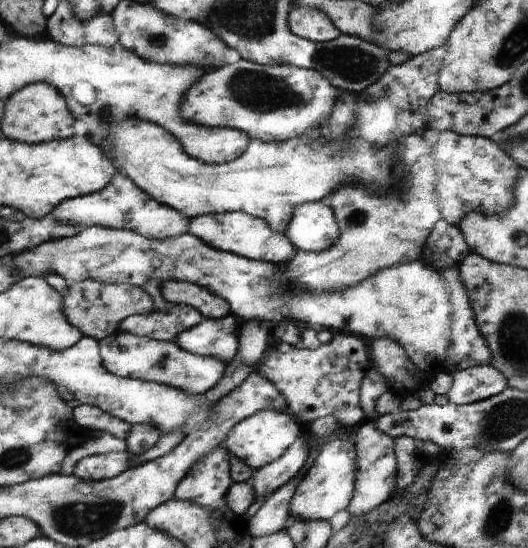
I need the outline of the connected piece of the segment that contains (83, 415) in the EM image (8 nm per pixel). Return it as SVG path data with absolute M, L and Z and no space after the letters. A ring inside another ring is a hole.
M82 404L73 409L73 421L88 432L99 431L113 434L118 439L127 438L130 425L109 413L104 413L99 407Z

